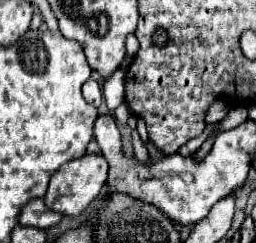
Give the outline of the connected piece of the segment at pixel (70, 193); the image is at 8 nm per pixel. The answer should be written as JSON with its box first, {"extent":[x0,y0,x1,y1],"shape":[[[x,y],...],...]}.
{"extent":[44,154,108,218],"shape":[[[90,154],[80,160],[72,160],[66,166],[62,166],[62,170],[58,170],[58,174],[54,174],[50,178],[50,186],[44,196],[44,204],[46,204],[46,208],[62,214],[64,218],[76,218],[100,196],[102,186],[106,184],[106,178],[108,178],[106,158]]]}

